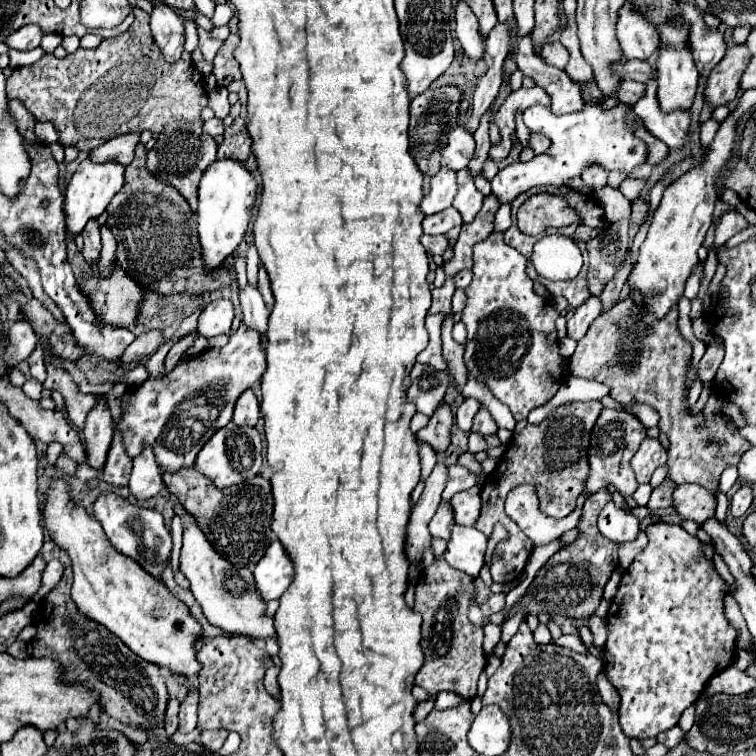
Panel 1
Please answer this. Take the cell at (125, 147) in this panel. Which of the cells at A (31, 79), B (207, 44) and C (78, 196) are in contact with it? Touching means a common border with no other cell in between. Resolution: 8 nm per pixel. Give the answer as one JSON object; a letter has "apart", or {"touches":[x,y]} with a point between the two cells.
{"A":{"touches":[114,137]},"B":"apart","C":{"touches":[107,160]}}

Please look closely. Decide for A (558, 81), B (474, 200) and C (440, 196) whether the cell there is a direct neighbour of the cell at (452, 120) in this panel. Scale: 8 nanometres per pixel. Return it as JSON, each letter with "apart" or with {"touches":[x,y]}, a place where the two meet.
{"A":"apart","B":"apart","C":{"touches":[432,178]}}

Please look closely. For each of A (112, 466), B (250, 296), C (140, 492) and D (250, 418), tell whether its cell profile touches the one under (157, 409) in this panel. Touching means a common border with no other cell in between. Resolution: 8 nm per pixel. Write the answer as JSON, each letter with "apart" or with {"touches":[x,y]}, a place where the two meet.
{"A":{"touches":[123,443]},"B":{"touches":[255,332]},"C":{"touches":[154,455]},"D":{"touches":[236,400]}}

